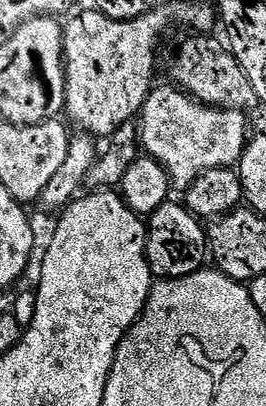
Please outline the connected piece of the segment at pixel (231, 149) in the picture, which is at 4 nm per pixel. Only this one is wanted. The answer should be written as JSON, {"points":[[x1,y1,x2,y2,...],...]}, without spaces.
{"points":[[157,85,153,89,144,101,138,123,144,146,148,149,145,151,164,165,175,185,177,182,188,188,209,170,235,167,250,141,250,133,248,122,244,119,247,117,241,111,202,103,183,89,172,86]]}

